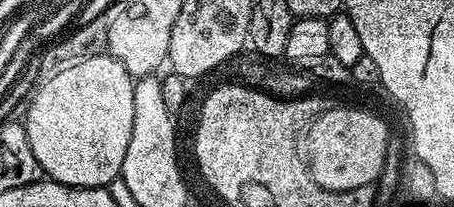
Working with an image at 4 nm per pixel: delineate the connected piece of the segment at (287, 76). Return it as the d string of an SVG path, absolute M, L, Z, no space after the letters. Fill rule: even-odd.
M252 50L241 51L202 77L184 79L185 95L183 96L181 108L175 113L175 124L182 128L195 126L200 118L201 104L205 102L206 96L209 95L214 85L241 85L280 98L294 98L307 95L315 89L313 87L316 84L315 76L308 70L311 69L295 68L293 65L284 63L279 59L263 57Z

